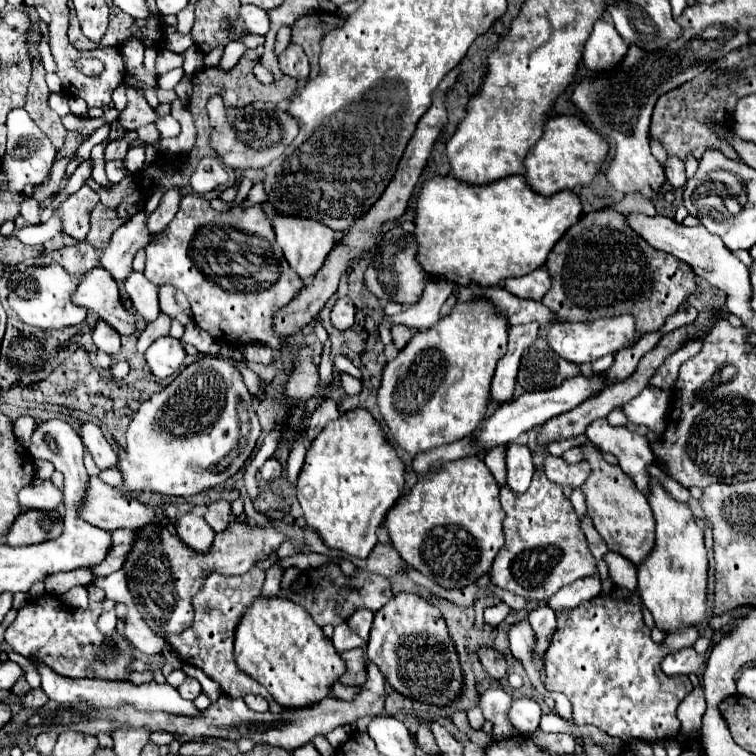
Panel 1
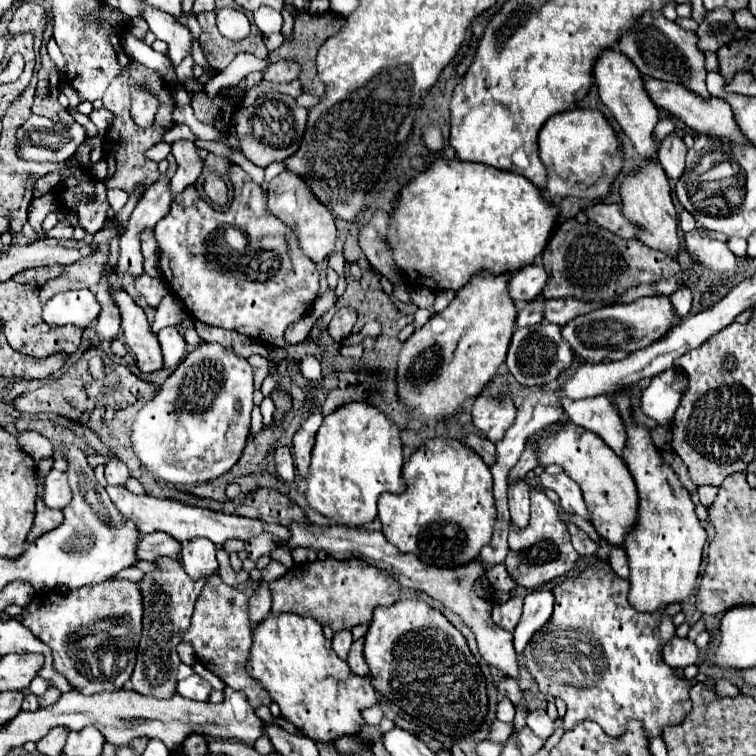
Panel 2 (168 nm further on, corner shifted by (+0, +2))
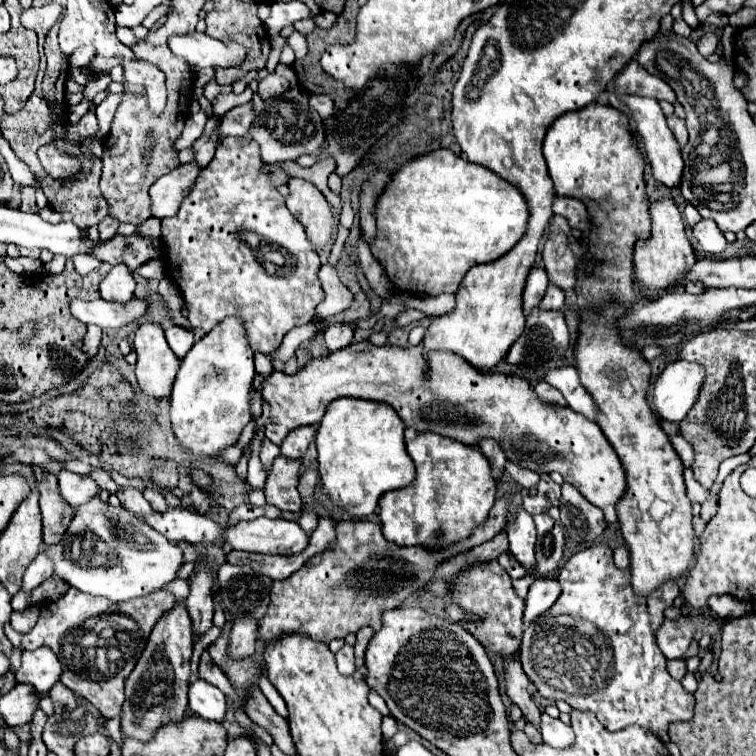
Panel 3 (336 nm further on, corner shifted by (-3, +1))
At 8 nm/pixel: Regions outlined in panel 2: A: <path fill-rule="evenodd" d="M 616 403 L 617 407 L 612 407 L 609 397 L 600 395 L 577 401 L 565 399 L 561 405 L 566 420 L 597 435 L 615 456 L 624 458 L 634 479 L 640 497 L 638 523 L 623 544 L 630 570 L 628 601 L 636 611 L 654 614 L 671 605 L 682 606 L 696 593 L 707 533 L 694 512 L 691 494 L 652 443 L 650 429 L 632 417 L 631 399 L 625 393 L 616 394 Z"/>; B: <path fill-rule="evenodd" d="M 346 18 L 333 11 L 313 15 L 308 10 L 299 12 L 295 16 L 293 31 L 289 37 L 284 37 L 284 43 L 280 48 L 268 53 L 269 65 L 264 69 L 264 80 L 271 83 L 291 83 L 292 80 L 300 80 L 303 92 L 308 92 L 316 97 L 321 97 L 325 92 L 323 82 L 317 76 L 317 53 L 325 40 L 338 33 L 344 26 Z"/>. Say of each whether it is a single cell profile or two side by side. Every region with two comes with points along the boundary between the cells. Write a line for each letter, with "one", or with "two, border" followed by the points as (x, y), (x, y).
A: two, border (616, 407), (619, 416), (624, 422), (625, 434), (628, 438), (623, 453), (624, 457)
B: two, border (269, 63), (275, 62), (279, 58), (295, 59), (300, 65), (298, 78)

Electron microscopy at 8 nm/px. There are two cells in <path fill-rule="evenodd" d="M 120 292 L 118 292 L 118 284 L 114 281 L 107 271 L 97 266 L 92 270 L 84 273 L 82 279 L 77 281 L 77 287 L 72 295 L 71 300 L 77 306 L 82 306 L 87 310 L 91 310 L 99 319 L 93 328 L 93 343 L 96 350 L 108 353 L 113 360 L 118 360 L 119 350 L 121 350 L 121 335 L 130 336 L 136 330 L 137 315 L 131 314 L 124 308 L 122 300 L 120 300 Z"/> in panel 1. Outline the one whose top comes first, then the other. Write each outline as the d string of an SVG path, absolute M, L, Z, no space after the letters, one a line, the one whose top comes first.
M100 266L84 273L82 279L77 281L77 287L71 297L77 306L91 310L120 335L130 336L136 330L138 317L128 312L120 299L118 284Z
M98 319L93 328L93 343L96 350L108 353L113 360L118 360L119 350L121 350L121 335L106 321Z

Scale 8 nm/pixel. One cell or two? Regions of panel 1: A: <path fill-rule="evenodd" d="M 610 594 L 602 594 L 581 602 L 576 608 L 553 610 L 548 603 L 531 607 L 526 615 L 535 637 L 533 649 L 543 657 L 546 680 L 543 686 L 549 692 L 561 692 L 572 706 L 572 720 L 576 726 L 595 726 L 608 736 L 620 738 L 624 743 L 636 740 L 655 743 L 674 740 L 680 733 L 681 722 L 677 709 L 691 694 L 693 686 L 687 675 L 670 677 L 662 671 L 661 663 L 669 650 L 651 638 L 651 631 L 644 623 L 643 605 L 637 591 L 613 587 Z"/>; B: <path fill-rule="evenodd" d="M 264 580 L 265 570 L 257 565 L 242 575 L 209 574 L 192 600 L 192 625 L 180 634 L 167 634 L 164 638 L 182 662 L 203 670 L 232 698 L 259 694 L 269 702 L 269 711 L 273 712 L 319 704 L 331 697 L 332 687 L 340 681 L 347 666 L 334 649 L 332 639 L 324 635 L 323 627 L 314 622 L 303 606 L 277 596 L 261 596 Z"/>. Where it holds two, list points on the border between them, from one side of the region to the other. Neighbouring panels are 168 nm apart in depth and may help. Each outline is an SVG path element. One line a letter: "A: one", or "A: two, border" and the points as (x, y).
A: two, border (555, 611), (556, 622), (553, 634), (542, 656)
B: two, border (260, 596), (247, 608), (235, 627), (232, 655), (237, 666), (257, 681), (281, 707)

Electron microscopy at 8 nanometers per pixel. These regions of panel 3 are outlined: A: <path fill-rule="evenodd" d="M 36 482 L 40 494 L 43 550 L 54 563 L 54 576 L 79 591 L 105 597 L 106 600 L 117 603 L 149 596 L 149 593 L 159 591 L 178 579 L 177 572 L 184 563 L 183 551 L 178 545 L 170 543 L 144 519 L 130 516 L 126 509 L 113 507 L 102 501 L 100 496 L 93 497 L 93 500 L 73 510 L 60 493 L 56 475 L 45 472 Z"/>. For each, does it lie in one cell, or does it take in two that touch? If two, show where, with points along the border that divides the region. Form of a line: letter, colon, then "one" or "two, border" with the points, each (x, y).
A: two, border (74, 510), (64, 535), (54, 543), (46, 544), (43, 547)

